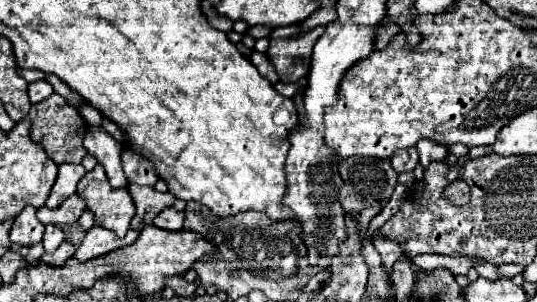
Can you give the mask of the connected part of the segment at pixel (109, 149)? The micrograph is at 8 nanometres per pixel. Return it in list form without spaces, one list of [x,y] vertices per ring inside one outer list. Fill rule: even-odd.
[[[88,128],[88,134],[84,138],[84,148],[98,158],[114,188],[126,188],[128,180],[120,164],[120,152],[122,152],[120,142],[116,142],[104,128]]]

